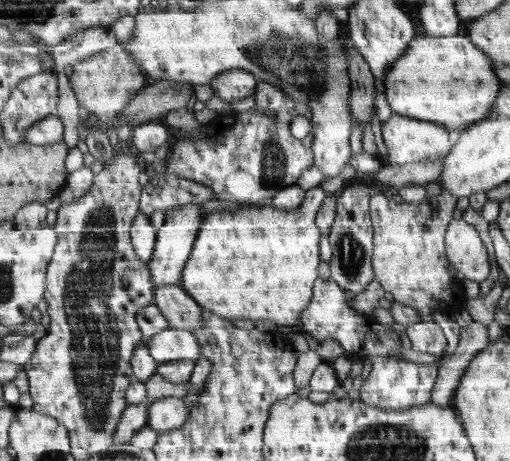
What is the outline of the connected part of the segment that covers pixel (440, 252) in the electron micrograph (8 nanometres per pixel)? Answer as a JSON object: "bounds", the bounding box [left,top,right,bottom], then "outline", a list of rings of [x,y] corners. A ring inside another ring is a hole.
{"bounds":[370,189,462,359],"outline":[[[441,189],[441,193],[437,196],[429,196],[418,204],[405,200],[397,203],[388,197],[388,191],[372,196],[370,203],[374,226],[373,271],[376,279],[389,294],[392,294],[396,302],[414,307],[422,313],[422,320],[405,328],[411,349],[421,353],[430,353],[440,359],[447,351],[447,337],[443,335],[443,329],[433,319],[434,306],[440,303],[453,303],[462,297],[460,283],[455,280],[453,274],[449,273],[450,259],[446,253],[446,235],[450,224],[454,221],[455,203],[457,203],[456,195],[445,189]]]}

